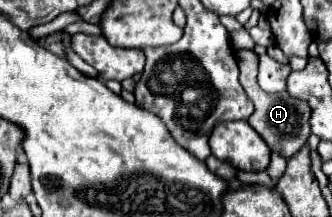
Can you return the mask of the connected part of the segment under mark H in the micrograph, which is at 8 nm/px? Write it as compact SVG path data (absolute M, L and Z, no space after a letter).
M238 50L236 52L236 58L238 58L238 64L240 64L240 84L244 86L248 98L254 102L256 110L254 114L248 118L248 124L264 138L264 142L270 146L272 152L278 152L278 154L272 154L272 162L268 166L268 174L272 176L274 182L278 182L278 178L282 176L284 168L286 168L286 158L294 156L308 140L310 136L310 124L308 124L308 118L310 118L310 108L306 102L302 100L296 100L292 98L290 94L286 92L280 92L280 94L266 94L264 90L260 90L258 82L256 82L256 72L258 72L258 60L256 60L256 54L252 50Z

